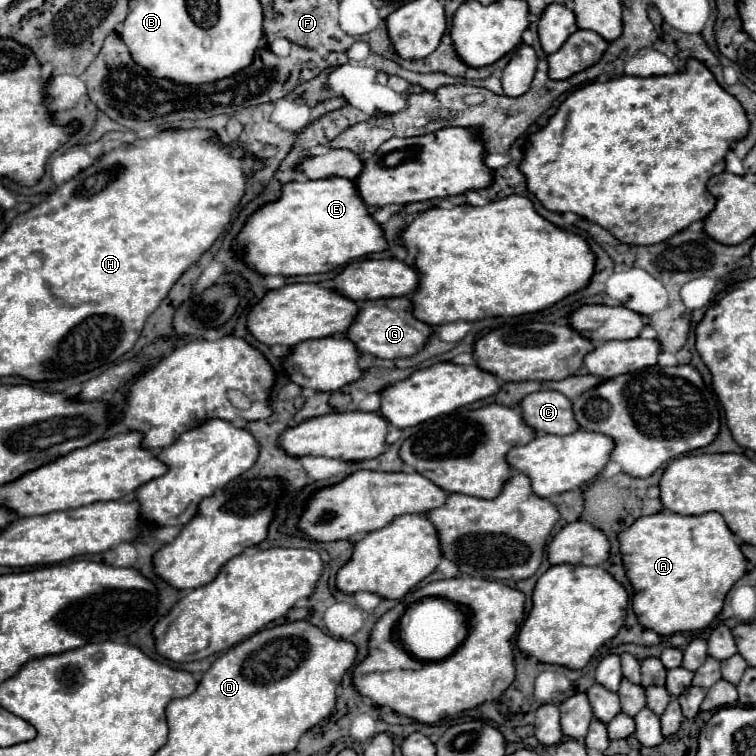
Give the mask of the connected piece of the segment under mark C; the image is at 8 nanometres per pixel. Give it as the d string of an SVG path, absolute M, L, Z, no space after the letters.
M541 390L529 393L521 403L521 417L535 433L553 433L553 435L569 435L579 429L571 401L553 390Z

